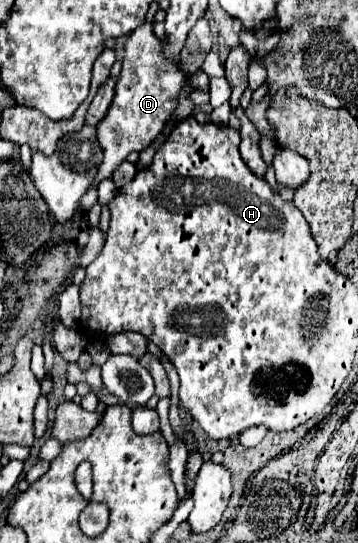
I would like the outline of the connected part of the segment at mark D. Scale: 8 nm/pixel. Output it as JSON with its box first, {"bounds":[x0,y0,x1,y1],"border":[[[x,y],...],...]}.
{"bounds":[94,22,186,184],"border":[[[144,22],[138,26],[124,42],[122,72],[116,82],[114,100],[106,112],[106,118],[96,126],[98,142],[104,150],[104,162],[94,184],[112,176],[118,164],[134,150],[144,150],[164,128],[178,106],[178,96],[186,82],[184,72],[164,56],[166,42],[154,34],[154,22]]]}

